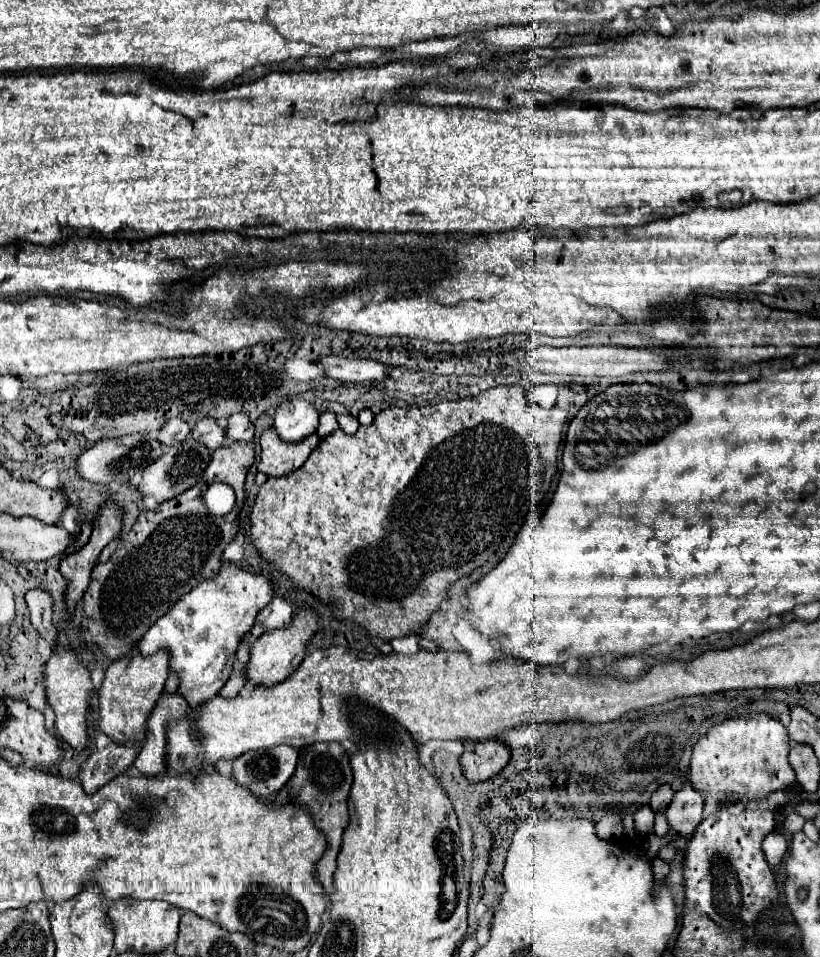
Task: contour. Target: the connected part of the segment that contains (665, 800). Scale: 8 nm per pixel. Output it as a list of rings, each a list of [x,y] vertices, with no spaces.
[[[668,784],[660,786],[660,788],[658,788],[658,790],[652,794],[650,808],[652,808],[654,812],[666,810],[666,808],[668,808],[668,804],[672,802],[672,796],[674,796],[674,790],[672,790],[672,786],[668,786]]]

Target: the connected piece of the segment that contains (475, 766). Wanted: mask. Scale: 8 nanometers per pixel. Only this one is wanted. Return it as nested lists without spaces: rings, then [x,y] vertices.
[[[498,740],[470,742],[468,752],[470,764],[462,766],[462,772],[474,784],[496,776],[510,760],[510,748]]]

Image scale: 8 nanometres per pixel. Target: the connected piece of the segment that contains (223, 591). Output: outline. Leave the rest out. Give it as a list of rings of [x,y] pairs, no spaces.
[[[224,562],[216,578],[204,580],[200,586],[196,586],[196,590],[180,598],[176,606],[172,606],[162,618],[158,618],[154,626],[150,626],[150,630],[144,634],[144,638],[138,644],[140,654],[150,656],[150,654],[156,654],[158,650],[166,650],[170,654],[170,670],[176,672],[180,680],[178,692],[188,700],[190,708],[198,708],[202,702],[208,702],[210,698],[214,698],[218,690],[226,684],[232,672],[240,638],[252,630],[256,614],[270,602],[272,602],[272,586],[264,576],[248,574],[246,570],[230,562]]]

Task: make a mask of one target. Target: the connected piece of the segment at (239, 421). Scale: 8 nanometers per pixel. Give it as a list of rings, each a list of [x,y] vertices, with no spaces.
[[[232,414],[228,418],[226,436],[230,440],[236,440],[236,442],[252,442],[252,438],[254,438],[254,426],[248,420],[246,414]]]

